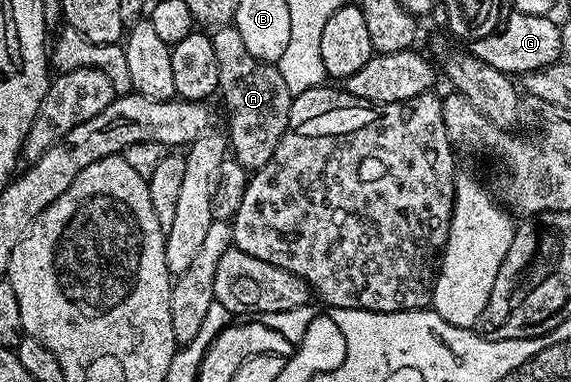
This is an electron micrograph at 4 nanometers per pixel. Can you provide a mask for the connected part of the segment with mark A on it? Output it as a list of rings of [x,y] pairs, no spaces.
[[[233,23],[214,28],[211,33],[215,59],[219,63],[219,89],[225,92],[229,108],[231,153],[248,171],[261,169],[275,155],[283,135],[291,128],[291,107],[294,94],[287,91],[287,82],[276,64],[260,61],[247,51],[240,31]]]

